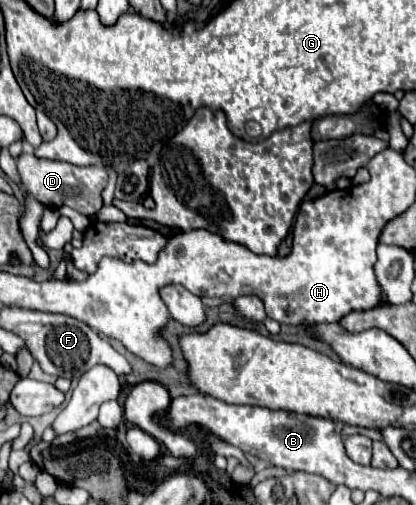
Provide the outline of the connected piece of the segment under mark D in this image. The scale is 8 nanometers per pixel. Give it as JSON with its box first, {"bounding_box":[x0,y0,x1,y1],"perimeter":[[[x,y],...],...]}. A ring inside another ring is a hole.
{"bounding_box":[17,153,107,215],"perimeter":[[[21,153],[17,157],[17,171],[23,187],[43,205],[61,207],[69,205],[83,215],[93,215],[101,209],[101,191],[107,185],[105,167],[77,167],[65,161],[51,161],[35,157],[33,153]]]}

